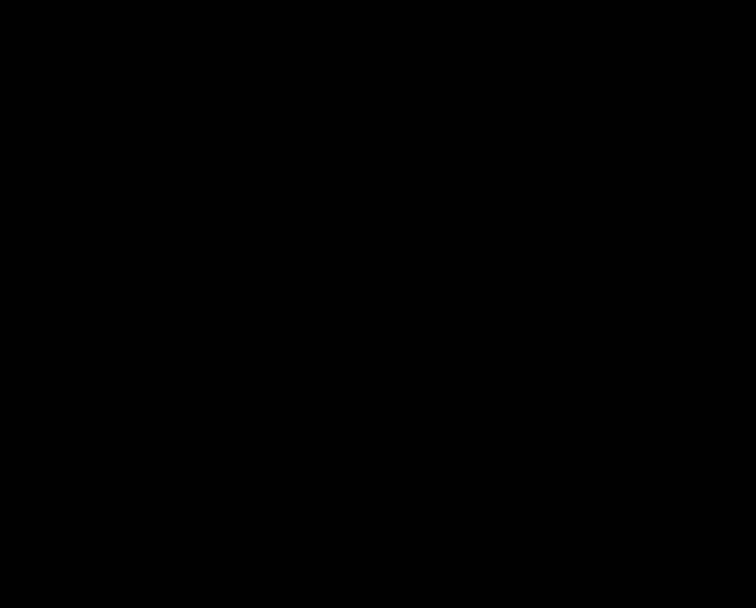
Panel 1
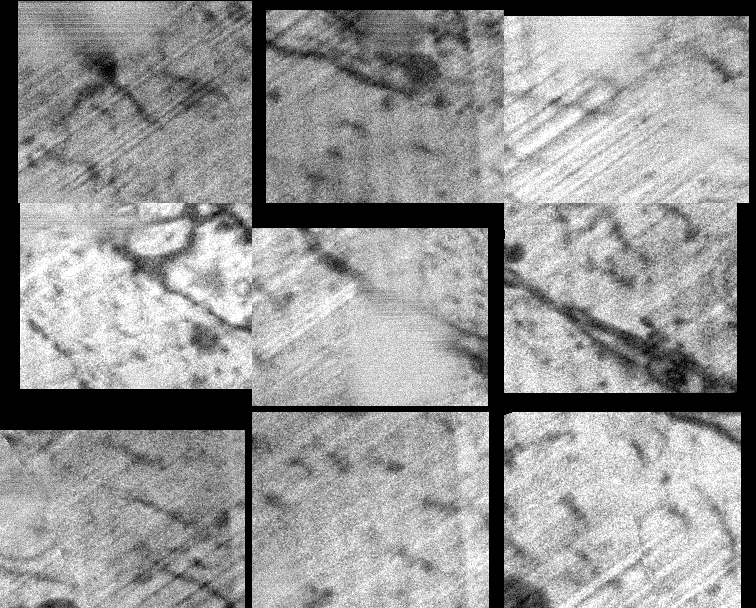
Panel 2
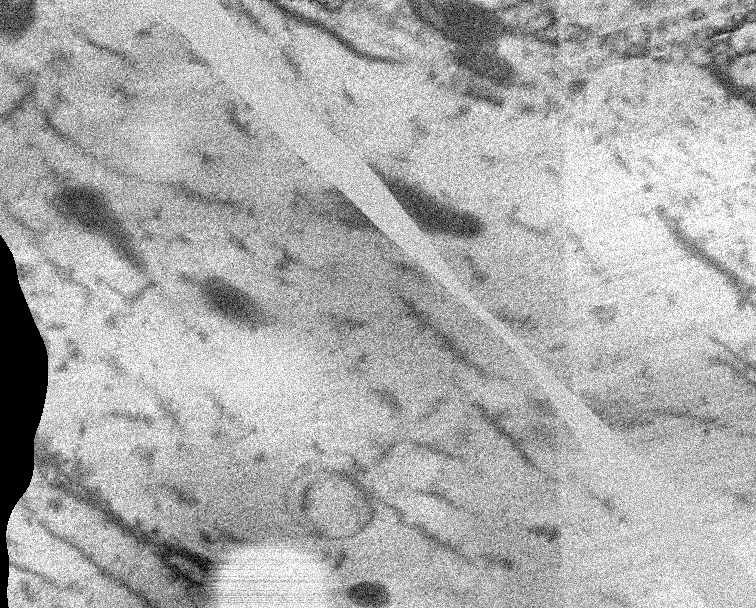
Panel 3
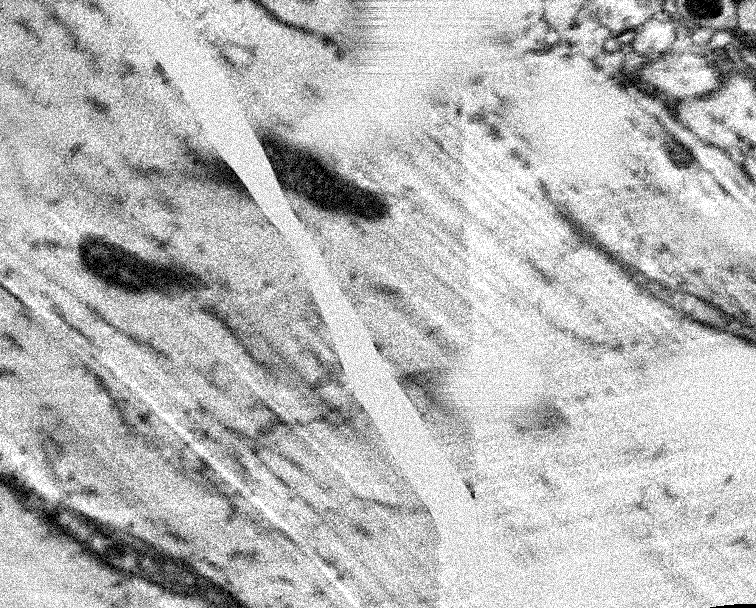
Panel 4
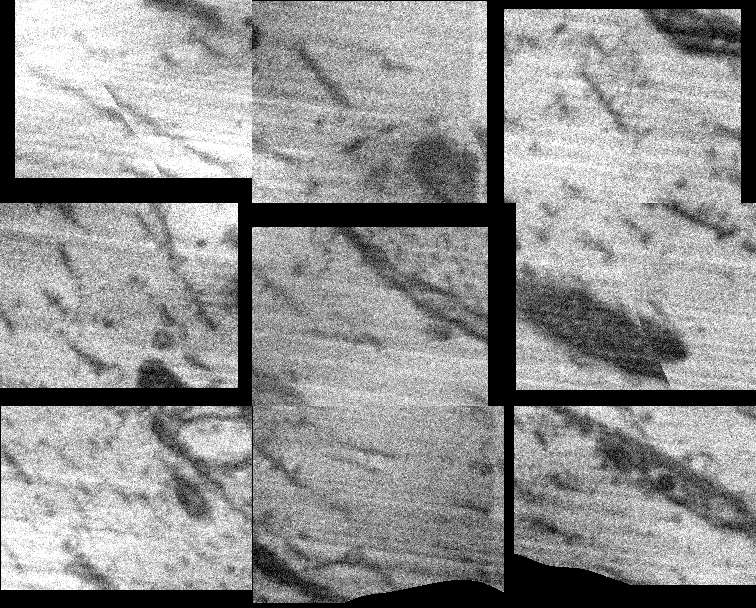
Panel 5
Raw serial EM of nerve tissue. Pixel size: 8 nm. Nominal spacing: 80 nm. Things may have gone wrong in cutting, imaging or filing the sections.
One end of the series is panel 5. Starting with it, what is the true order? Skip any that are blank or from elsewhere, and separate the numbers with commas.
5, 4, 3, 2

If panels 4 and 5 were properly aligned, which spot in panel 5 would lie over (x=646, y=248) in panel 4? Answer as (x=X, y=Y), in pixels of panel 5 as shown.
(x=398, y=243)

